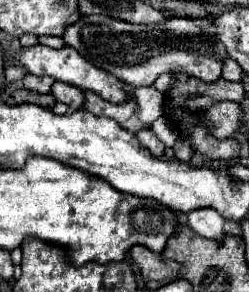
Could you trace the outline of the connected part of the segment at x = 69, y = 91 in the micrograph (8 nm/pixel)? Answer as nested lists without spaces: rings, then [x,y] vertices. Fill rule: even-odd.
[[[55,81],[53,89],[51,89],[53,97],[65,105],[71,107],[71,111],[77,111],[83,107],[83,91],[73,87],[73,85],[67,85],[67,83],[59,83]]]

